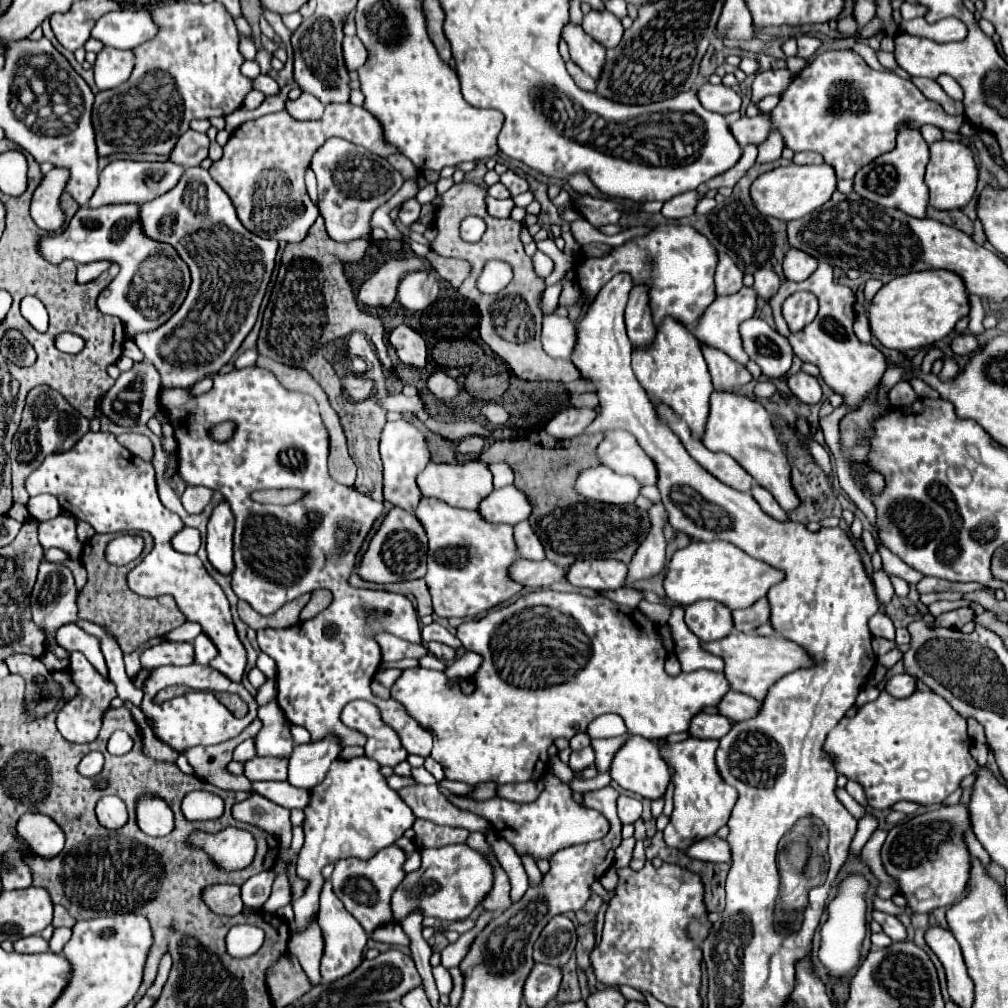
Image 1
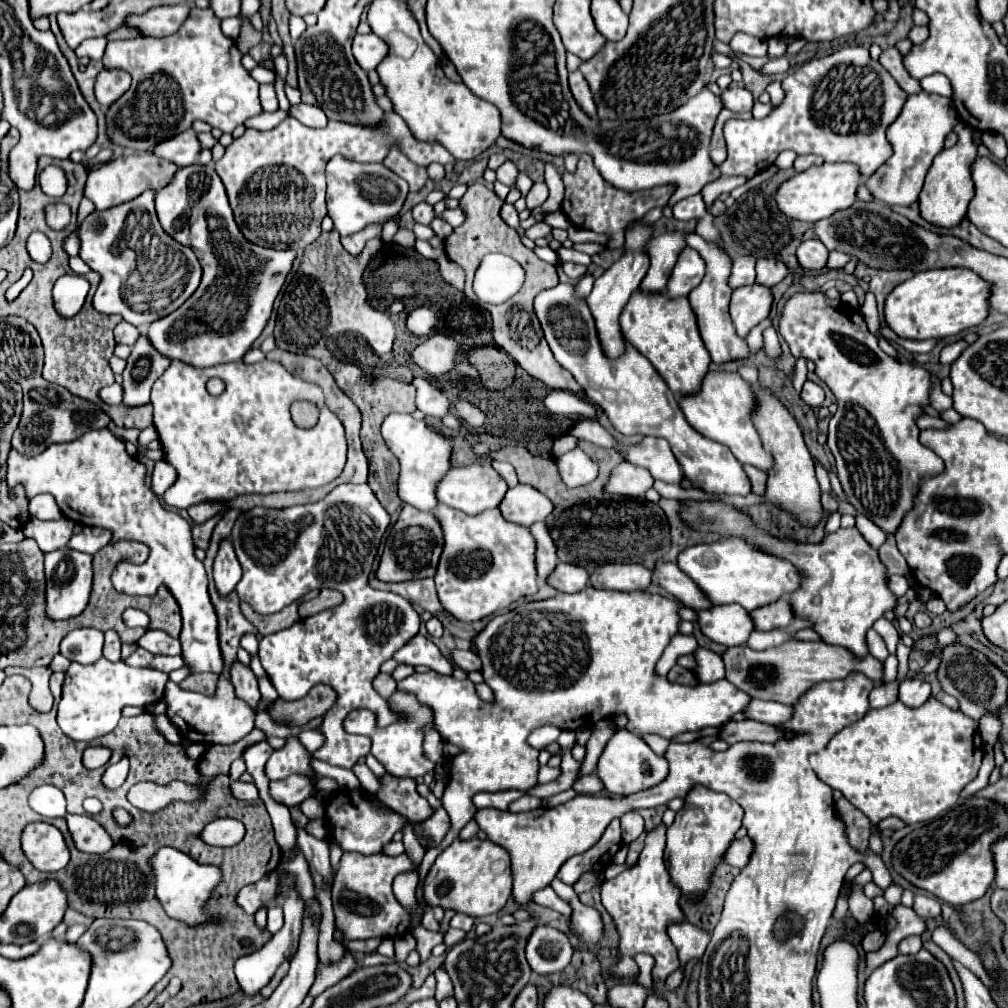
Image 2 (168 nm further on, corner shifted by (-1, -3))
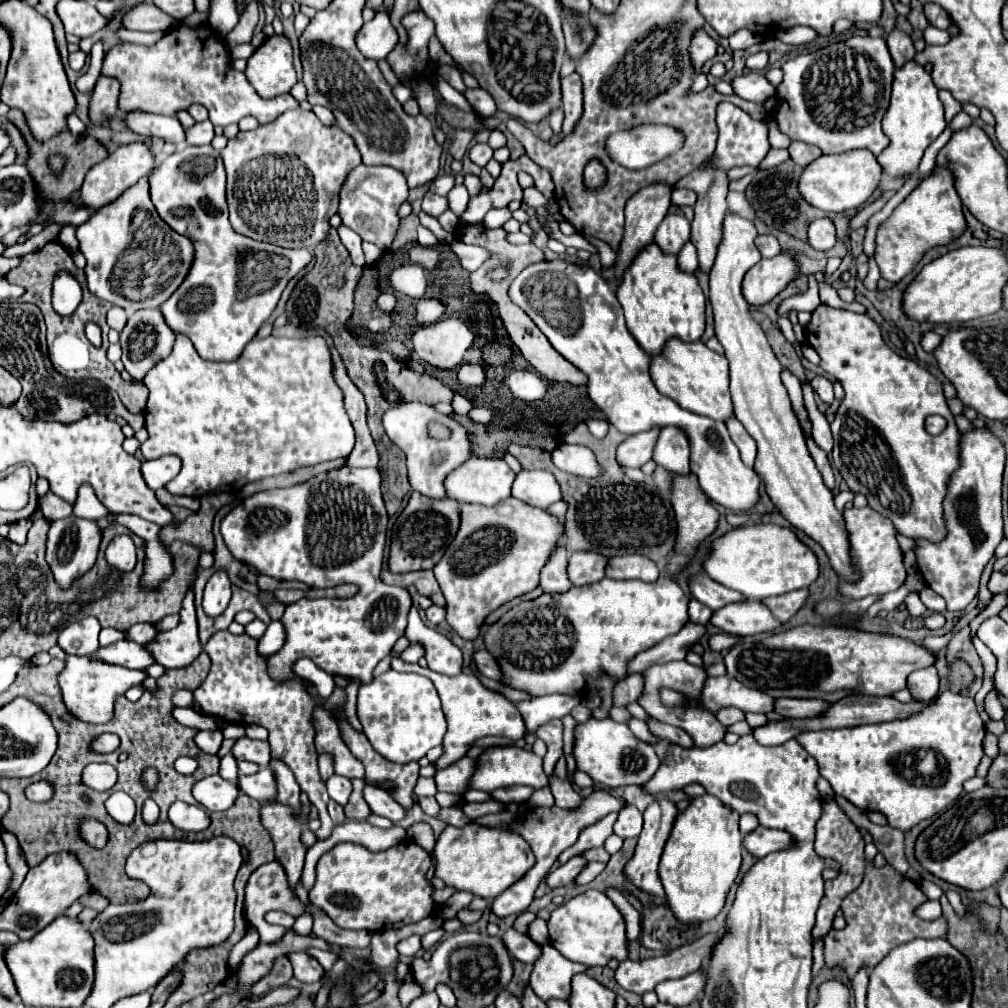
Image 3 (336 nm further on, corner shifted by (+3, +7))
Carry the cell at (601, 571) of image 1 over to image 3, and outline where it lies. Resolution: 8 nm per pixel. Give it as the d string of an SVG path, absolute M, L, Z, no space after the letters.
M627 554L611 558L607 564L607 576L617 580L629 580L639 578L643 582L655 582L659 578L659 568L655 562L647 560L639 554Z

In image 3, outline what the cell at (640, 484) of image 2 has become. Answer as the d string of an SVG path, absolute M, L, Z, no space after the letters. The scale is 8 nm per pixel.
M653 426L647 432L639 432L639 434L627 438L617 448L617 462L631 466L631 468L641 468L645 462L651 460L659 432L661 432L661 426Z

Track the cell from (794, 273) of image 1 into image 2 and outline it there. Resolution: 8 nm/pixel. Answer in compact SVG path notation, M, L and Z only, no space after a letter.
M807 240L797 248L799 266L805 270L821 270L827 264L827 248L819 240Z

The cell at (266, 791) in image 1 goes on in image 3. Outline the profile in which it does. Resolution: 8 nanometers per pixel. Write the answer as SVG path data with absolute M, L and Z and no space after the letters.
M219 774L207 776L199 780L193 788L193 796L199 804L203 804L211 812L223 812L233 806L235 798L239 796L239 790L233 782L223 780Z

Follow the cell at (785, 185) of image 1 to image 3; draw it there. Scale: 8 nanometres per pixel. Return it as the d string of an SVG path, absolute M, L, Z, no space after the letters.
M849 150L841 154L823 154L803 170L799 178L801 196L819 210L847 212L865 204L879 186L883 168L869 150Z

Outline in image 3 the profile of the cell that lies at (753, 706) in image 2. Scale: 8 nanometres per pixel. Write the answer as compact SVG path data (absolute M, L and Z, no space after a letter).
M779 698L775 702L775 712L787 718L815 718L821 716L829 704L825 700L795 700L795 698Z

